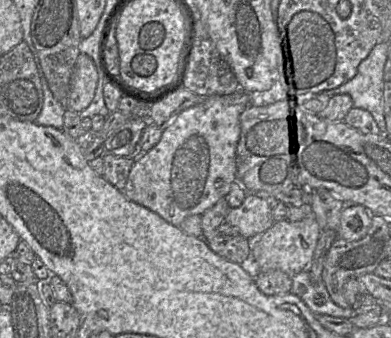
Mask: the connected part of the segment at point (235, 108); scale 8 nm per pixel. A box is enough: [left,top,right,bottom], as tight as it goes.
[123,90,252,226]

